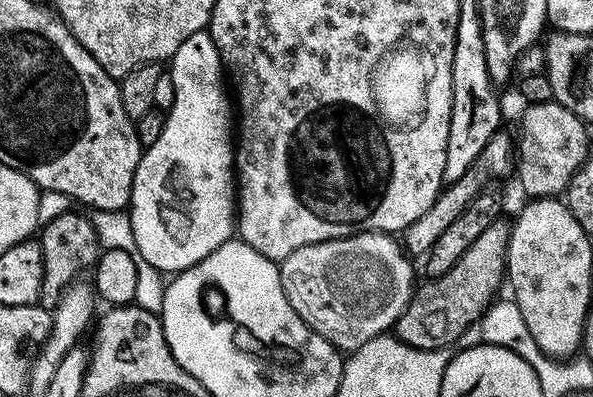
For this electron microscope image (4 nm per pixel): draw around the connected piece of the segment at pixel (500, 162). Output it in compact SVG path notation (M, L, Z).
M498 130L488 144L481 149L480 155L465 175L455 183L446 184L433 201L433 205L429 205L429 209L425 209L425 213L421 213L421 217L417 217L413 225L409 225L402 231L402 248L412 260L422 260L431 252L437 237L441 237L441 233L445 233L445 229L449 229L449 225L453 225L453 221L465 211L467 204L472 203L479 196L480 191L488 186L487 179L499 179L510 171L512 174L513 164L517 159L517 143L514 138L511 140L505 131Z

